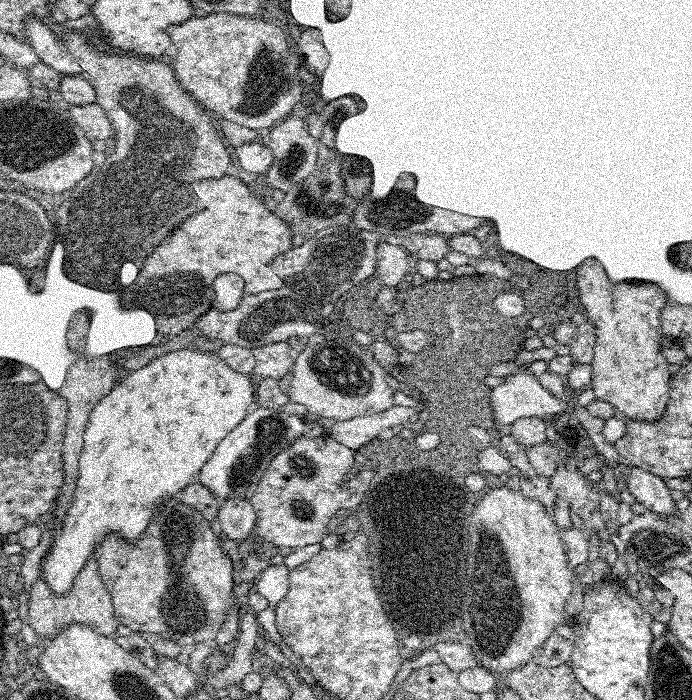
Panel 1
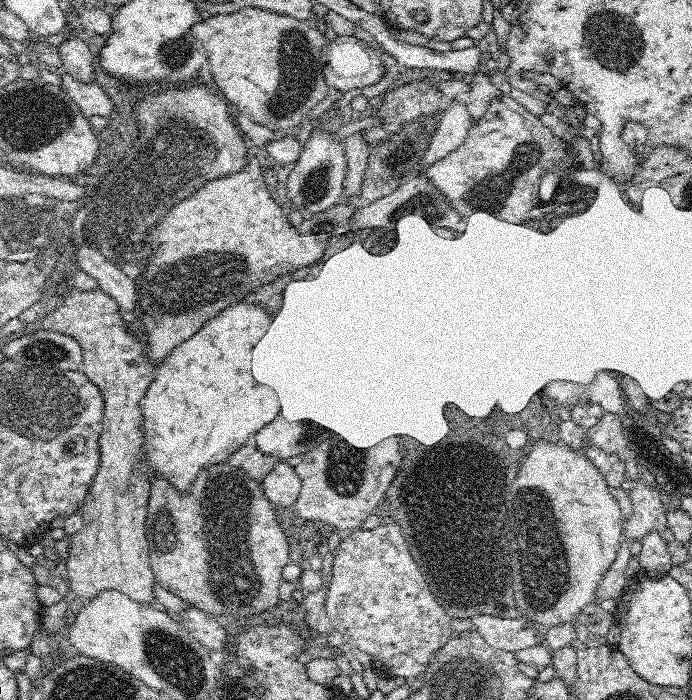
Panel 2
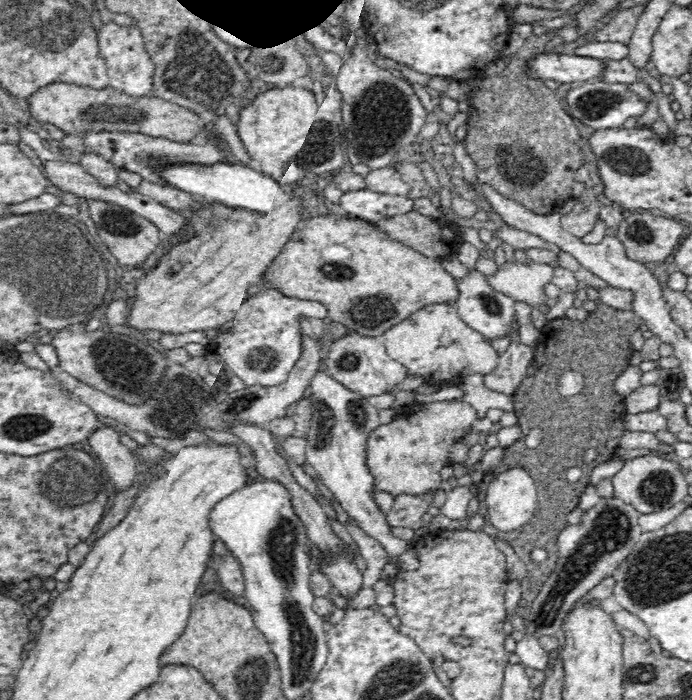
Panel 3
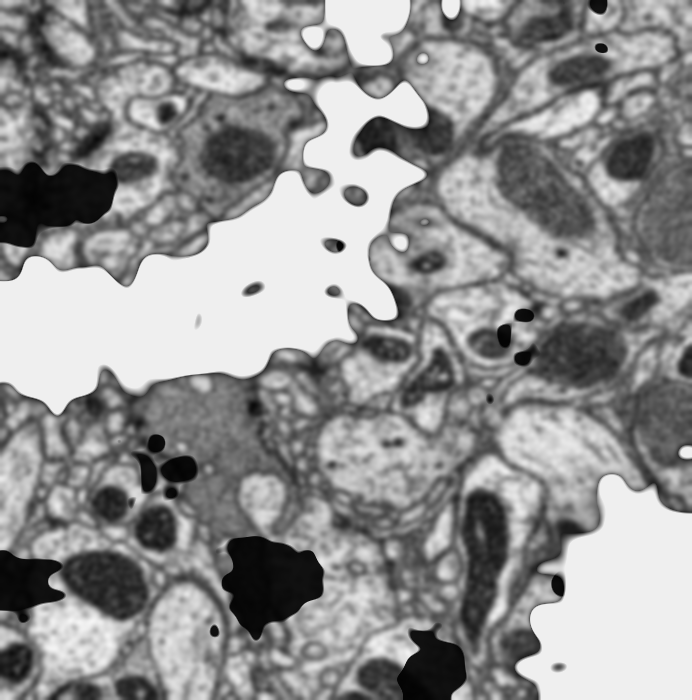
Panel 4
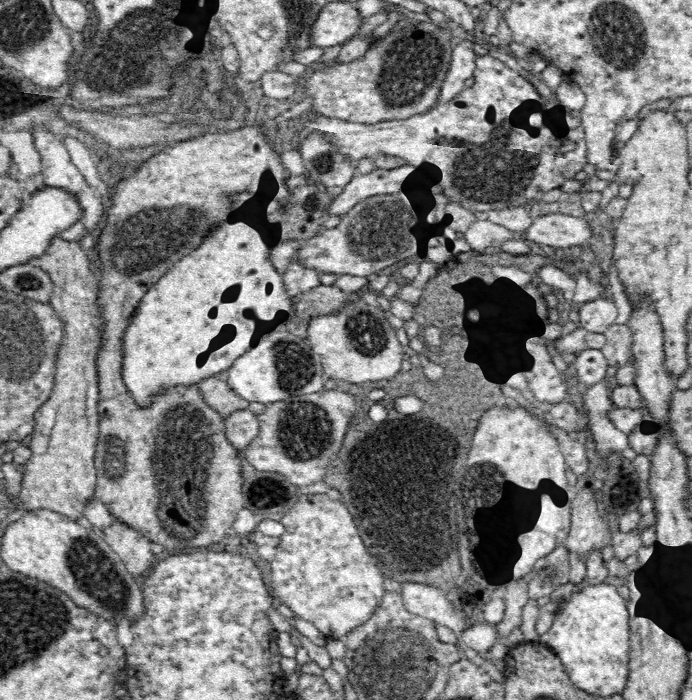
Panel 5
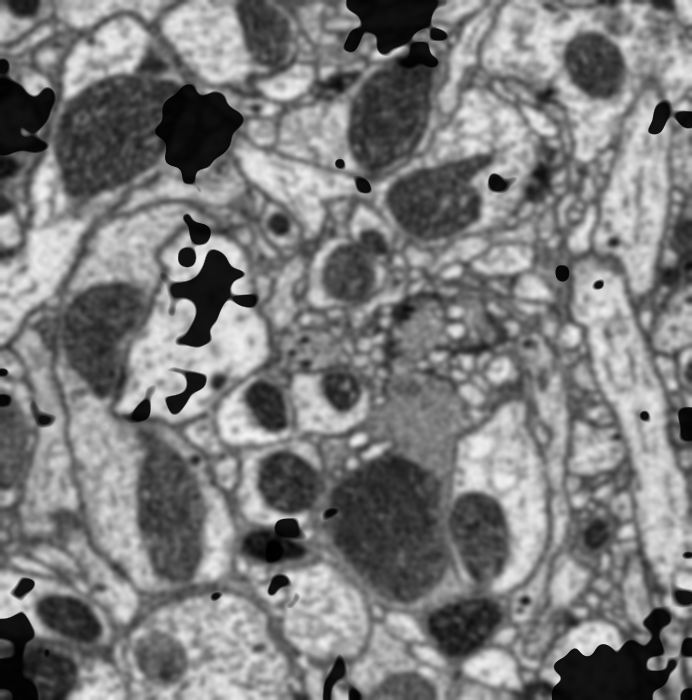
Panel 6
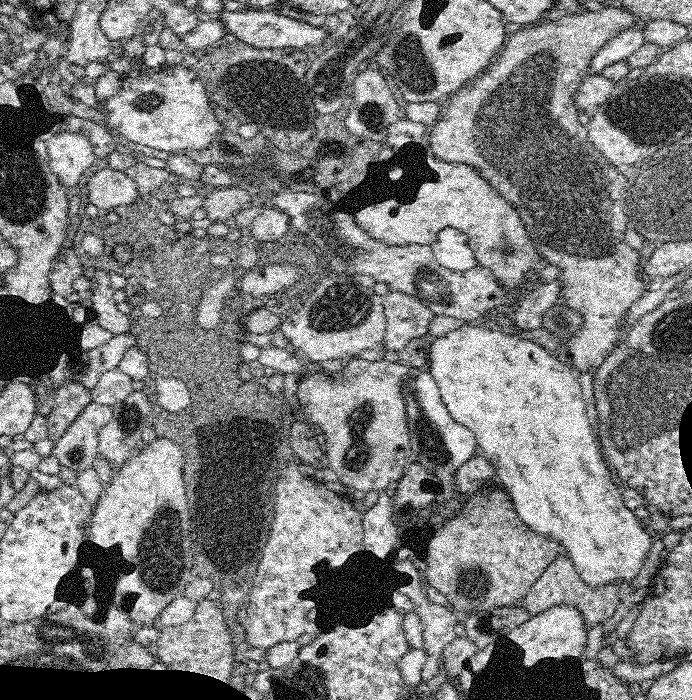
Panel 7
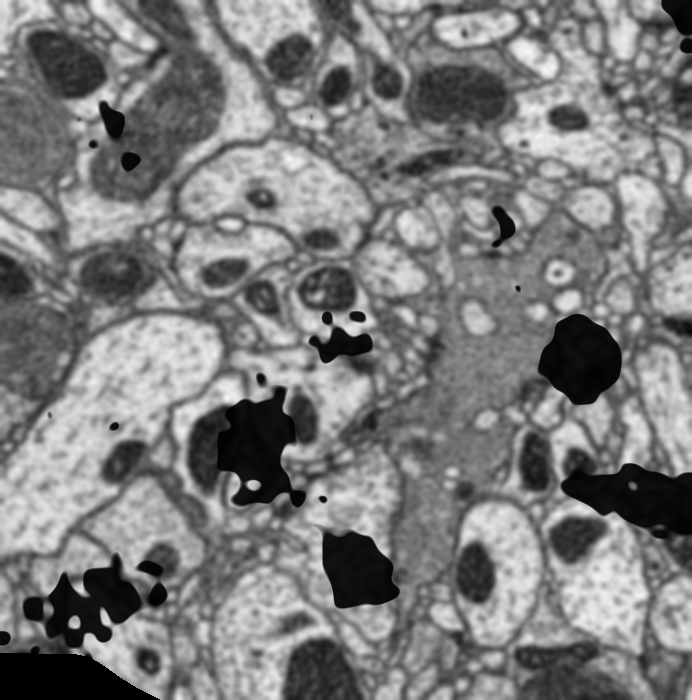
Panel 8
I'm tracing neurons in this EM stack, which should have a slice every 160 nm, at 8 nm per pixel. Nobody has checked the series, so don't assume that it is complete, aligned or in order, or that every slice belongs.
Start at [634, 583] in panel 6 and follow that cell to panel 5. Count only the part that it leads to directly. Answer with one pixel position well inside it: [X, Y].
[658, 662]

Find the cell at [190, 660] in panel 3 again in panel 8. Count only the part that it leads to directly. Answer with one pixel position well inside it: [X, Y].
[152, 539]

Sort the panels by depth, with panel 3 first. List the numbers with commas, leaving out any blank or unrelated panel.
3, 4, 8, 7, 1, 2, 5, 6

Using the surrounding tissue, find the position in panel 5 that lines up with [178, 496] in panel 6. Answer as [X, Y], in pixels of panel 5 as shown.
[192, 435]

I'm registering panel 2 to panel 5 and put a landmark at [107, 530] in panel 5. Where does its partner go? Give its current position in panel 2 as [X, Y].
[161, 592]

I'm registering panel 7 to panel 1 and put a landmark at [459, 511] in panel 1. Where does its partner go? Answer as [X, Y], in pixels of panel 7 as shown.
[204, 445]

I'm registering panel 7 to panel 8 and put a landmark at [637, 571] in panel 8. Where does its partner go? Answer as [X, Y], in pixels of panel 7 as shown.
[2, 541]

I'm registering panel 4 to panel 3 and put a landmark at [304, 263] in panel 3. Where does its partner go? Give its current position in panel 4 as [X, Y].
[446, 252]

